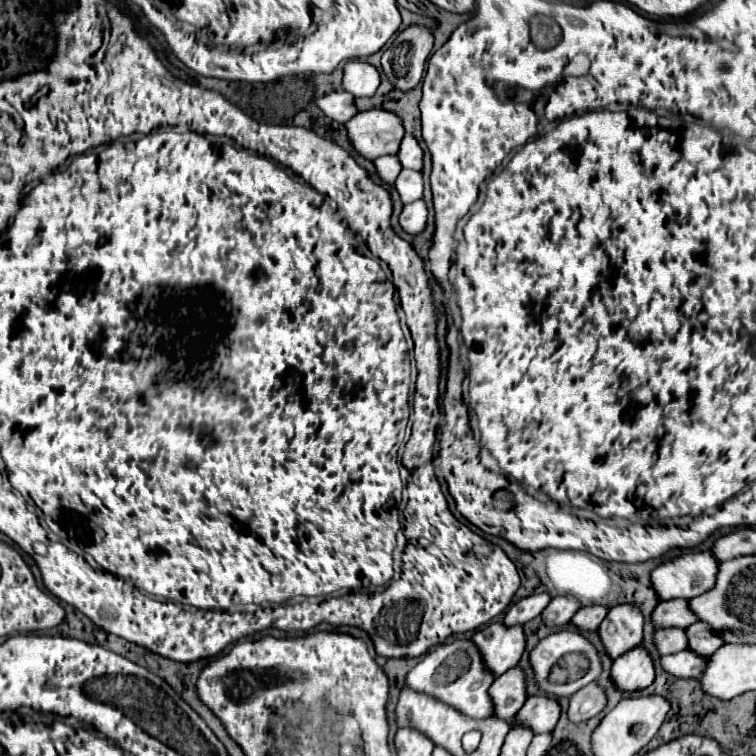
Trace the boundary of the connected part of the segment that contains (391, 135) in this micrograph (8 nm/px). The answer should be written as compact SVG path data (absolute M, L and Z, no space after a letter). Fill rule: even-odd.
M388 110L358 112L344 126L352 148L368 160L396 154L404 136L402 120Z

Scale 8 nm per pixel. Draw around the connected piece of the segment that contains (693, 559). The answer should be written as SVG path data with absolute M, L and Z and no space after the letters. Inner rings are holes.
M684 552L652 570L652 588L658 600L690 600L714 586L718 562L712 552Z

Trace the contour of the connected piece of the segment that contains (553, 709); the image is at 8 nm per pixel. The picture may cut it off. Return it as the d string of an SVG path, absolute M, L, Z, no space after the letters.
M532 696L514 716L514 724L530 728L534 734L542 734L554 730L558 716L560 716L560 706L556 700L548 696Z

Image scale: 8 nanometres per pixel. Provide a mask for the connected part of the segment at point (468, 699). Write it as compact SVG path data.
M454 640L450 644L442 644L430 654L426 654L404 678L404 688L410 688L414 692L426 694L456 712L462 712L468 718L480 720L488 718L490 712L490 696L486 696L486 688L492 684L490 672L486 672L482 658L478 656L478 650L474 650L472 640Z

